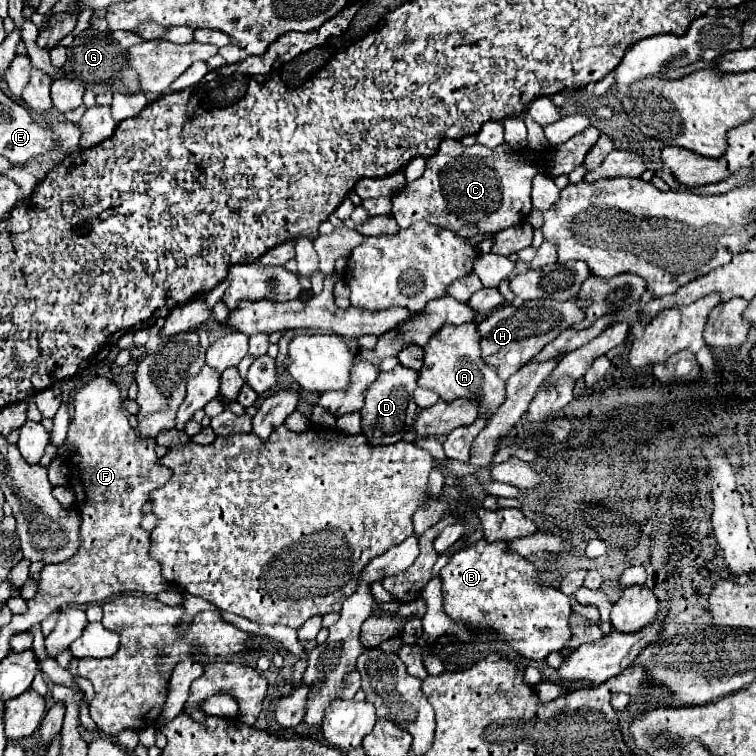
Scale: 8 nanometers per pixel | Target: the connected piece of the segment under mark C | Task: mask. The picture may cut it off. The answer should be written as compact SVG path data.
M444 140L438 152L426 160L424 174L410 182L400 194L392 196L392 218L400 228L426 220L462 238L516 226L532 210L532 178L546 170L546 158L524 154L528 154L528 150L516 150L508 144L488 150L480 144L466 148L460 140Z

